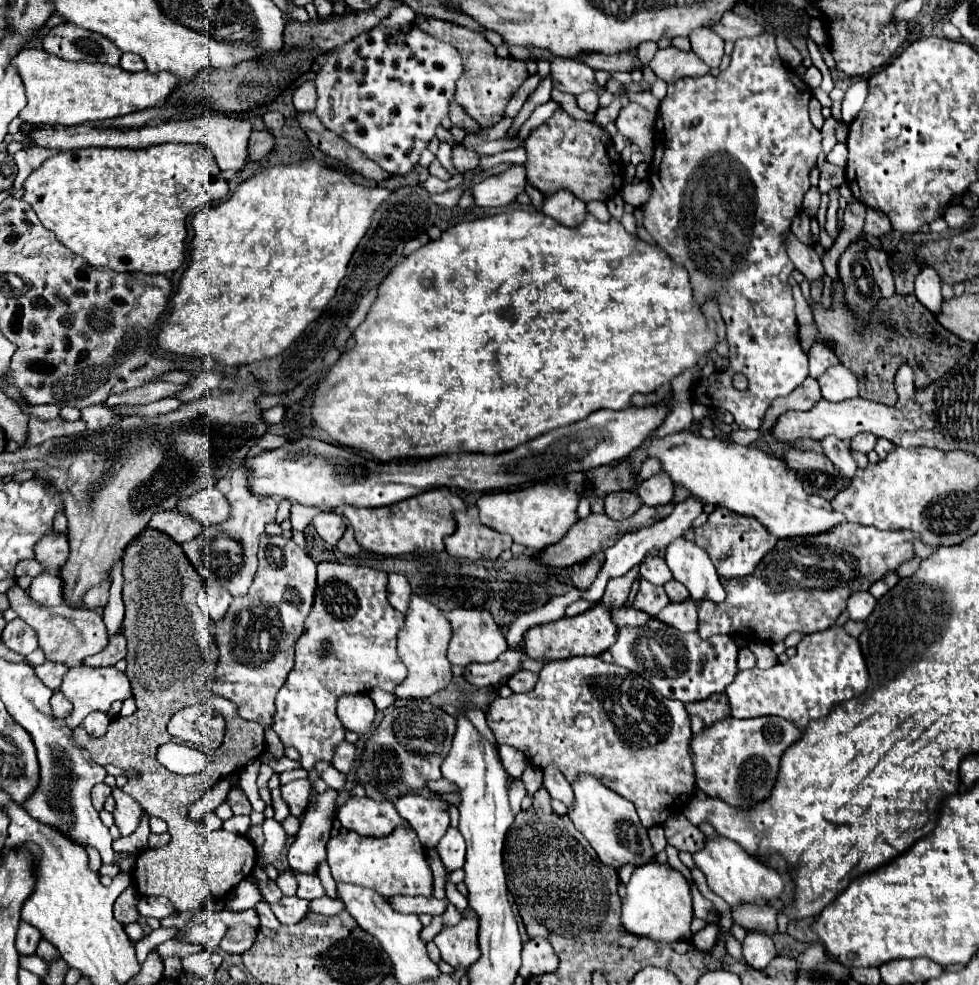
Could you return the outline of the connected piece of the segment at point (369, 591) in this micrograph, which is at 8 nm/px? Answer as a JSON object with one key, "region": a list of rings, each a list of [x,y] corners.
{"region":[[[320,562],[318,564],[318,588],[312,612],[306,618],[306,628],[296,642],[296,666],[288,674],[286,684],[276,696],[276,720],[272,730],[280,736],[284,746],[294,746],[302,758],[300,764],[308,772],[311,784],[309,805],[314,801],[316,791],[314,782],[320,778],[314,770],[318,760],[330,762],[330,750],[344,740],[344,726],[336,716],[336,702],[342,694],[370,692],[372,688],[382,688],[392,692],[400,680],[406,678],[406,666],[396,654],[396,636],[404,626],[404,616],[398,614],[386,600],[388,576],[376,568],[368,566],[348,566],[338,562]]]}

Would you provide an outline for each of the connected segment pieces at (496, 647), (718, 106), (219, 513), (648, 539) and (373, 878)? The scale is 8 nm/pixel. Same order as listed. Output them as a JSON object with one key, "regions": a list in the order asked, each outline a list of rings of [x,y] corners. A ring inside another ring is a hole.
{"regions":[[[[444,610],[444,616],[448,618],[452,626],[452,638],[448,644],[448,660],[458,666],[466,666],[472,662],[494,662],[502,652],[508,650],[504,636],[500,634],[494,618],[486,610]]],[[[764,32],[758,38],[740,38],[734,44],[732,50],[732,62],[730,66],[720,72],[718,76],[686,76],[676,80],[674,84],[668,84],[668,94],[660,102],[660,110],[656,116],[656,146],[654,146],[654,158],[650,162],[650,174],[648,180],[652,184],[652,196],[644,206],[644,226],[648,234],[656,240],[660,248],[668,252],[668,256],[684,266],[690,274],[690,284],[694,290],[694,300],[700,302],[700,306],[708,300],[714,298],[718,302],[720,314],[726,324],[726,340],[728,340],[728,368],[722,372],[710,374],[706,380],[700,380],[700,384],[692,392],[692,400],[698,404],[706,404],[710,408],[724,408],[728,410],[736,424],[740,428],[752,428],[758,430],[762,424],[762,418],[766,410],[770,408],[770,402],[780,396],[788,396],[794,388],[798,388],[806,376],[808,376],[808,356],[802,352],[798,344],[798,322],[794,314],[794,298],[792,298],[792,286],[788,284],[788,276],[794,272],[794,264],[790,262],[786,254],[786,238],[790,234],[790,224],[792,218],[800,212],[802,208],[802,198],[810,188],[810,168],[816,164],[816,156],[822,152],[822,136],[820,132],[812,126],[808,118],[808,102],[812,98],[812,88],[790,68],[786,68],[778,56],[774,36]],[[734,374],[744,374],[748,378],[748,390],[740,392],[732,386],[732,376]]],[[[204,488],[198,494],[184,498],[182,502],[178,502],[176,510],[204,526],[224,522],[230,514],[228,500],[216,488]]],[[[690,494],[686,500],[682,500],[680,504],[674,506],[674,512],[672,512],[668,518],[656,522],[656,524],[650,526],[650,528],[624,534],[612,548],[606,550],[606,564],[604,564],[602,572],[596,576],[594,584],[592,584],[588,590],[582,592],[582,600],[586,600],[586,602],[600,602],[600,598],[602,598],[602,594],[604,594],[604,588],[606,588],[606,584],[608,584],[610,578],[624,576],[632,566],[636,566],[636,564],[642,562],[642,558],[648,554],[648,550],[652,550],[652,548],[658,548],[658,550],[660,550],[660,548],[666,548],[672,540],[684,536],[684,532],[692,526],[692,520],[702,514],[702,508],[704,508],[704,502],[702,502],[698,496]]],[[[398,828],[386,838],[364,838],[356,832],[336,834],[328,840],[328,866],[336,882],[372,888],[382,896],[432,896],[432,872],[424,848],[412,828]]]]}

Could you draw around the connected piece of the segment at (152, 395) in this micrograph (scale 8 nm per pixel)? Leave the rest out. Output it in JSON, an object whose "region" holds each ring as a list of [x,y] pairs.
{"region":[[[150,382],[120,394],[112,394],[104,404],[106,406],[116,406],[116,404],[150,404],[156,402],[160,398],[168,398],[172,394],[176,394],[178,390],[182,390],[184,386],[176,386],[172,382]]]}

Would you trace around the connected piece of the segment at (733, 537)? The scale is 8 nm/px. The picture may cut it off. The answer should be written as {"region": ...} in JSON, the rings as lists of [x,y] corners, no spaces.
{"region":[[[716,506],[716,510],[708,516],[708,522],[696,528],[698,546],[708,552],[722,578],[742,578],[752,574],[760,558],[764,558],[764,554],[776,546],[776,540],[778,538],[766,534],[766,528],[758,520],[742,518],[740,514],[734,514],[724,506]]]}

